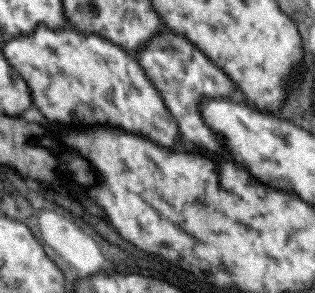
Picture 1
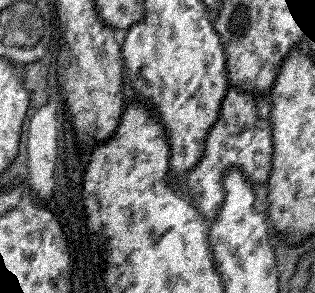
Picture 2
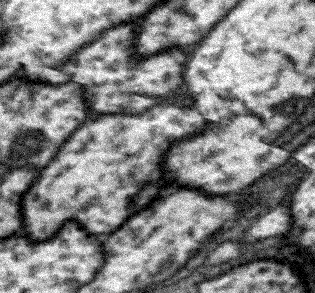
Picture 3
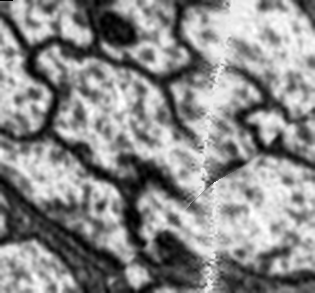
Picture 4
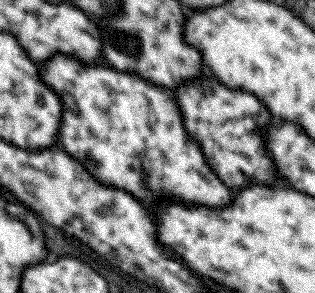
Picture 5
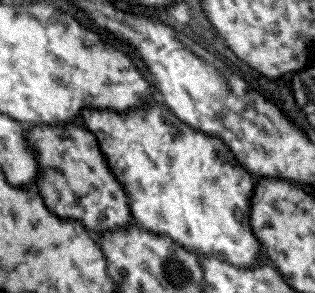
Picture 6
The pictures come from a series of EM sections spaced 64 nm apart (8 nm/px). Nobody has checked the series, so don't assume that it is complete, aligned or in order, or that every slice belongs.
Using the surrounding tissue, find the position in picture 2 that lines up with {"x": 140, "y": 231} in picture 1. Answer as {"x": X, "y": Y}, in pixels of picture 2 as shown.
{"x": 94, "y": 187}

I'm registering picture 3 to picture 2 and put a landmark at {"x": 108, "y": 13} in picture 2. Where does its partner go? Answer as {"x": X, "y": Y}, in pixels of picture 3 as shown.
{"x": 85, "y": 264}

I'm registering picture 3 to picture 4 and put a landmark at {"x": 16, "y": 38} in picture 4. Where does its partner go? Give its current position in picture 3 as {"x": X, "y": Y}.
{"x": 10, "y": 235}

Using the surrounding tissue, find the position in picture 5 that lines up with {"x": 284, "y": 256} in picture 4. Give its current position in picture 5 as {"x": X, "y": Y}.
{"x": 280, "y": 284}

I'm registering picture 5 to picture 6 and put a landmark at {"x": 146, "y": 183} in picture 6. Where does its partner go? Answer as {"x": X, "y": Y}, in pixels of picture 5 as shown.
{"x": 170, "y": 138}

